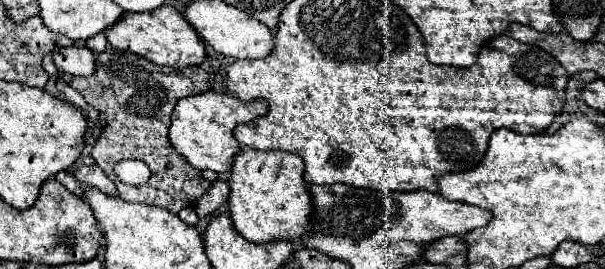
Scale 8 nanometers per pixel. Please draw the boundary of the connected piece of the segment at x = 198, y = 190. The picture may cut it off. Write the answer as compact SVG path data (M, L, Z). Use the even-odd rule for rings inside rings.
M108 47L102 55L96 55L96 73L92 73L92 77L74 77L68 85L80 91L90 107L106 115L106 125L92 147L92 157L94 163L114 181L118 195L124 201L156 205L168 209L170 213L178 213L182 207L194 207L208 191L210 181L202 179L200 171L190 167L168 141L170 115L176 101L210 89L208 73L202 67L158 67L140 55ZM120 159L142 159L152 171L148 183L132 187L116 179L112 167Z

